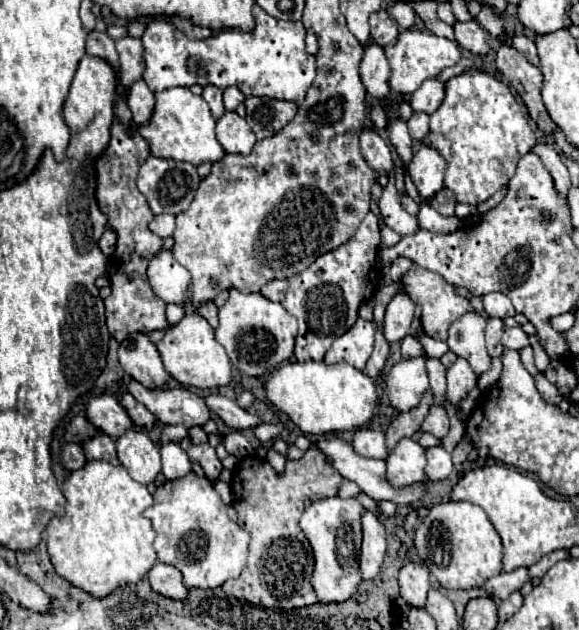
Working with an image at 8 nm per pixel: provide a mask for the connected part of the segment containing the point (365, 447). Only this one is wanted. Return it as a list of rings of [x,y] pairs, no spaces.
[[[371,428],[357,430],[353,436],[353,446],[355,450],[359,450],[359,454],[367,458],[385,460],[389,456],[389,450],[385,444],[385,432],[381,430],[371,430]]]

